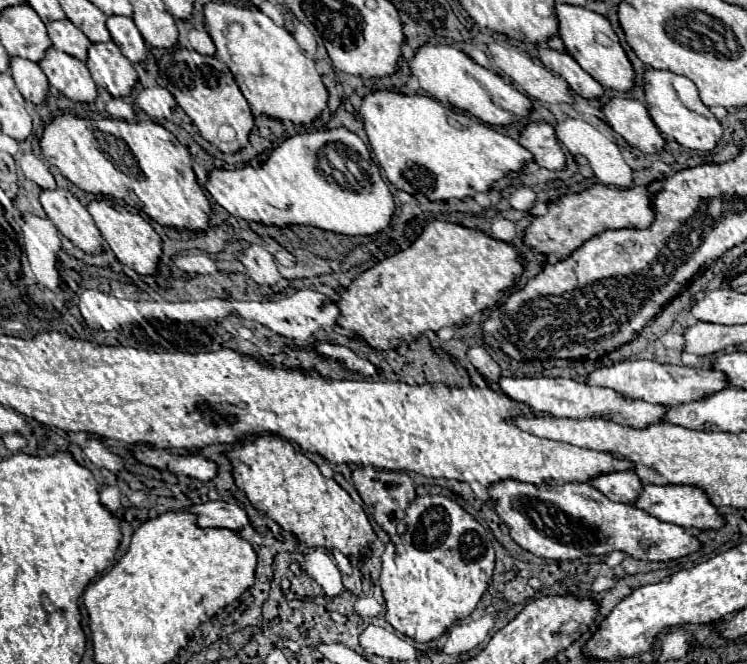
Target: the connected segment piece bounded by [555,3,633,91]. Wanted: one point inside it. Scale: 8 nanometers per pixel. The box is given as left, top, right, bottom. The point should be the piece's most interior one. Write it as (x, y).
(588, 36)

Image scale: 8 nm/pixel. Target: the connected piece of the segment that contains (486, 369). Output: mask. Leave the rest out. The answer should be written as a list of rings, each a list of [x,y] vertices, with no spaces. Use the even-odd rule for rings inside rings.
[[[481,345],[469,347],[467,357],[469,357],[469,361],[473,363],[473,367],[475,367],[481,375],[491,377],[491,381],[495,381],[495,377],[499,377],[499,375],[501,375],[499,365],[493,361],[493,357],[487,353],[487,349],[485,349],[485,347],[481,347]]]

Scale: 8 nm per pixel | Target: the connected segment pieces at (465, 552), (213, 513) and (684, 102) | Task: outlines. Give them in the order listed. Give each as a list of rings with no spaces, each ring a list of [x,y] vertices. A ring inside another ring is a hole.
[[[421,495],[407,507],[401,525],[397,527],[397,535],[391,537],[381,559],[381,589],[387,607],[385,619],[415,641],[431,641],[439,639],[455,621],[465,619],[475,611],[495,567],[493,535],[489,527],[471,517],[457,501],[443,495]]]
[[[227,501],[193,505],[191,513],[199,517],[199,527],[225,527],[225,529],[237,531],[251,523],[249,515],[239,505],[231,505]]]
[[[645,69],[643,75],[643,89],[645,89],[645,105],[647,111],[657,125],[657,129],[665,137],[673,137],[679,145],[697,151],[711,151],[717,145],[717,139],[723,135],[723,127],[715,119],[715,115],[705,107],[699,99],[695,83],[683,75],[661,71],[661,69]]]

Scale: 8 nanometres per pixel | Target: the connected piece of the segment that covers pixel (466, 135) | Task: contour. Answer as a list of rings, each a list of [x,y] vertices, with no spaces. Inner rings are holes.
[[[379,89],[367,93],[361,103],[361,117],[365,123],[365,133],[373,147],[373,153],[383,167],[387,179],[397,187],[411,195],[423,193],[429,201],[447,201],[447,199],[463,199],[473,197],[479,191],[487,191],[495,181],[505,177],[509,171],[521,171],[521,167],[531,161],[531,151],[521,147],[509,135],[499,133],[491,125],[469,117],[465,113],[457,113],[453,107],[439,103],[427,95],[405,95],[389,89]]]

